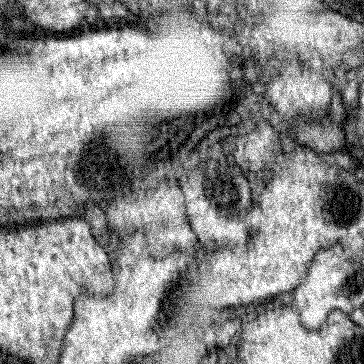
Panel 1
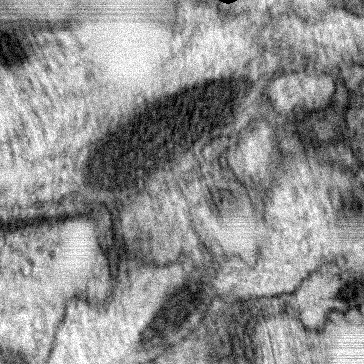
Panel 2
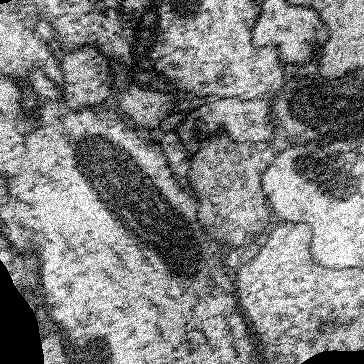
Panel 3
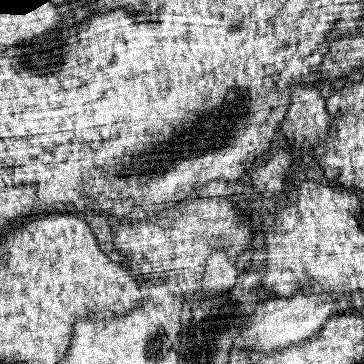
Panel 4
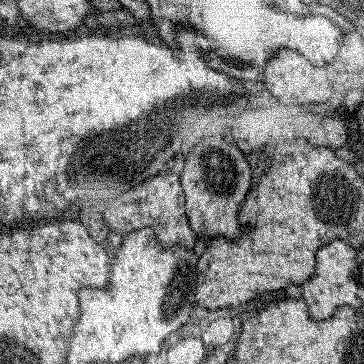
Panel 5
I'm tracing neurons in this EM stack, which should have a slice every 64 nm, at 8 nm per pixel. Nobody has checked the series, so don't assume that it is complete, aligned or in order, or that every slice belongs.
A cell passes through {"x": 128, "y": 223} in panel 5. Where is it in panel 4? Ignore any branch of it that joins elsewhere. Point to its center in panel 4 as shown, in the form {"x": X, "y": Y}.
{"x": 178, "y": 246}

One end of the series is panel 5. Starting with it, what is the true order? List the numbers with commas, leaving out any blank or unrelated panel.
5, 1, 2, 3, 4

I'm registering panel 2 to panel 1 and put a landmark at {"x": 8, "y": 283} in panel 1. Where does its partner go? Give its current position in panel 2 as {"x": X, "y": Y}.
{"x": 3, "y": 278}

